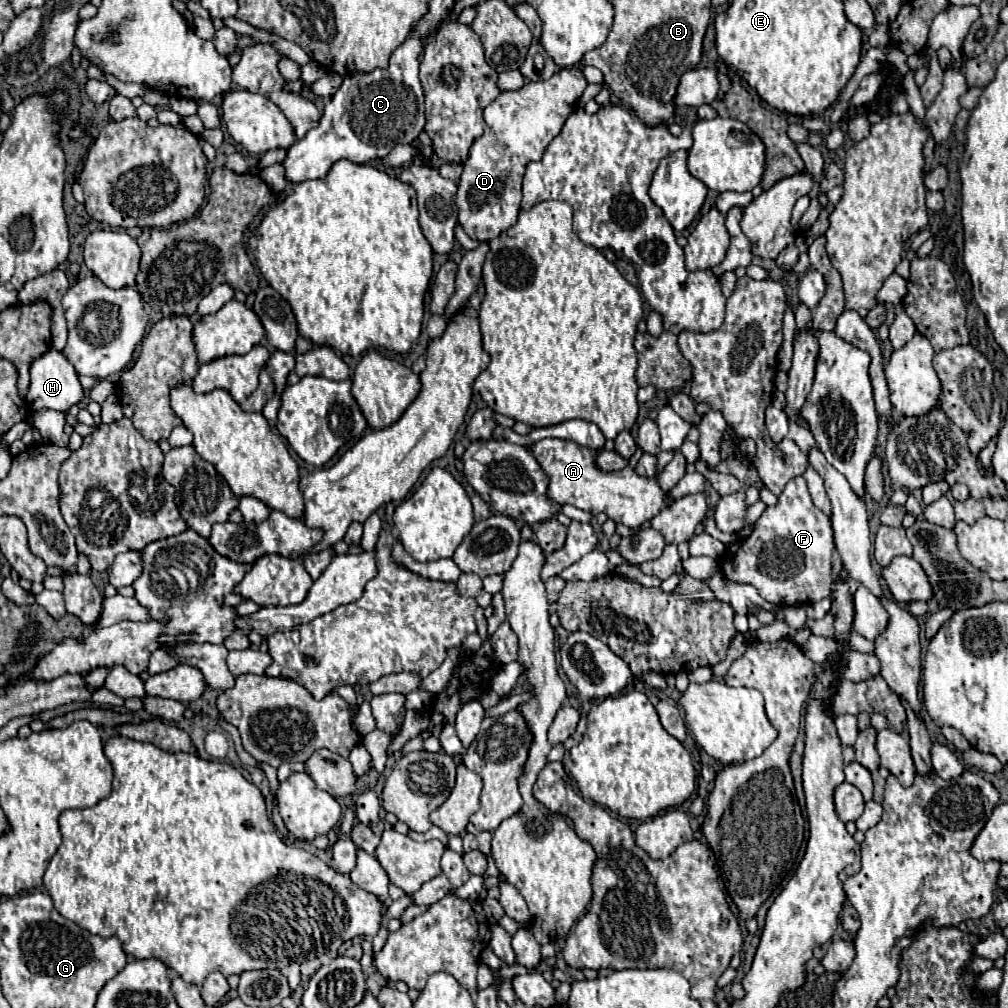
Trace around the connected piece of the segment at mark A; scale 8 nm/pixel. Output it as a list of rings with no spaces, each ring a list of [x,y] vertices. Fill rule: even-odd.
[[[543,439],[531,445],[537,461],[543,465],[545,473],[549,475],[549,497],[557,503],[569,503],[593,515],[605,513],[615,523],[623,523],[631,529],[639,529],[645,521],[651,521],[659,511],[667,509],[673,501],[667,491],[663,491],[655,477],[641,477],[635,473],[637,453],[631,457],[629,465],[615,473],[605,473],[597,469],[593,449],[583,449],[577,443],[563,441],[563,439]]]

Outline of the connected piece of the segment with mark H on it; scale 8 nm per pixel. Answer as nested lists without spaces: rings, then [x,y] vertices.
[[[49,349],[39,359],[35,359],[31,363],[29,373],[31,373],[31,385],[29,385],[29,393],[25,395],[25,401],[27,401],[29,409],[33,409],[33,411],[53,409],[53,411],[67,413],[71,405],[75,405],[83,399],[83,387],[77,379],[75,369],[67,361],[67,357],[57,349]]]

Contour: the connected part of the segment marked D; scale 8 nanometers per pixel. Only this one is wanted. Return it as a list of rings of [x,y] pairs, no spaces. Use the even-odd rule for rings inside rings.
[[[567,67],[559,69],[547,81],[527,83],[519,91],[501,93],[485,107],[487,129],[469,151],[455,199],[455,205],[459,207],[459,223],[471,239],[491,241],[515,225],[521,207],[525,165],[531,159],[543,157],[545,147],[561,133],[565,119],[575,111],[585,87],[587,81],[583,71],[579,67]],[[487,149],[493,149],[493,159],[487,155]]]

